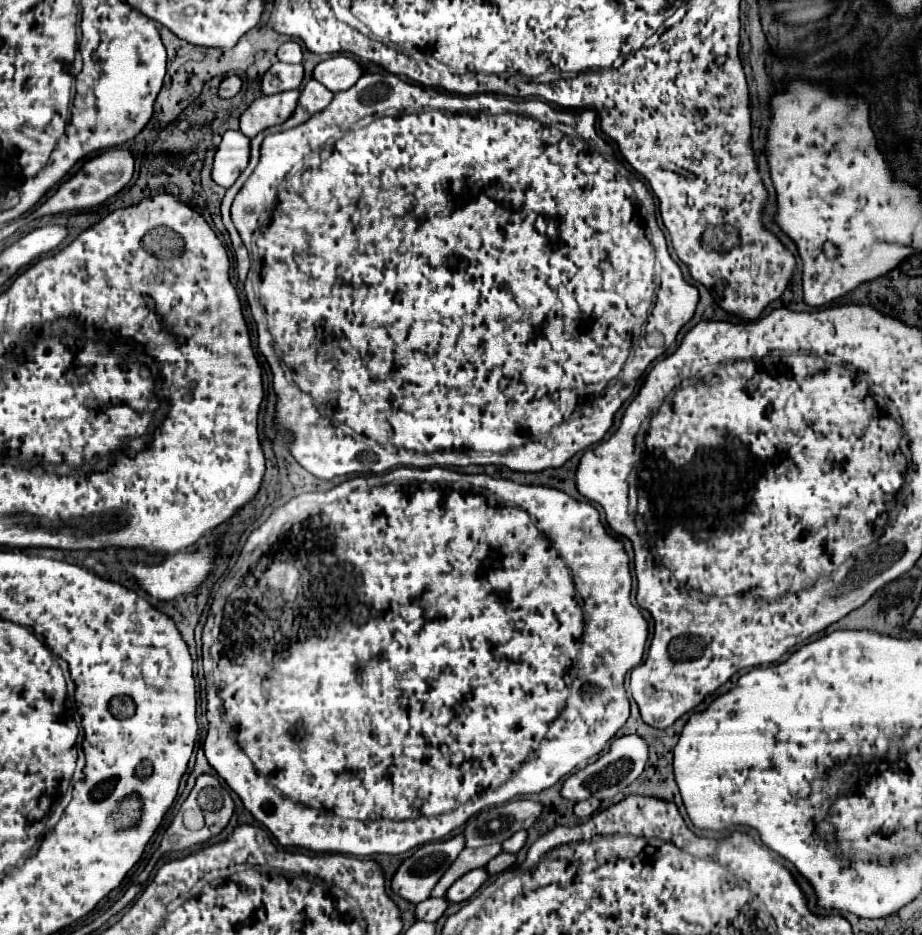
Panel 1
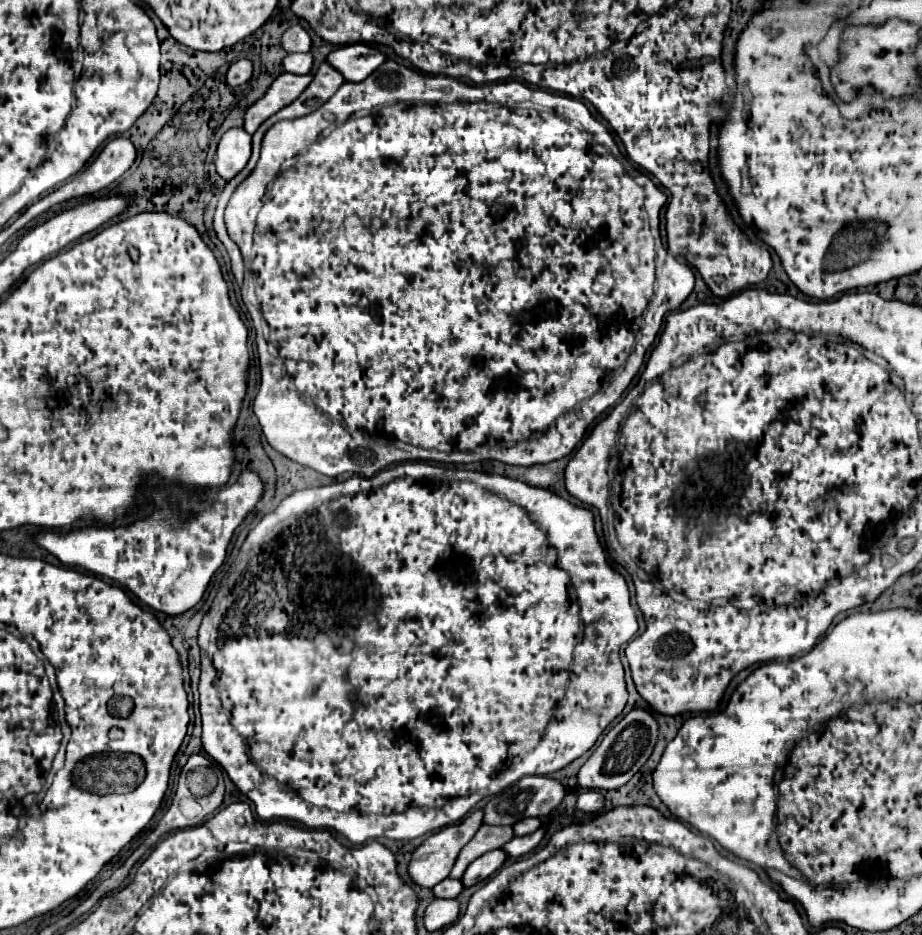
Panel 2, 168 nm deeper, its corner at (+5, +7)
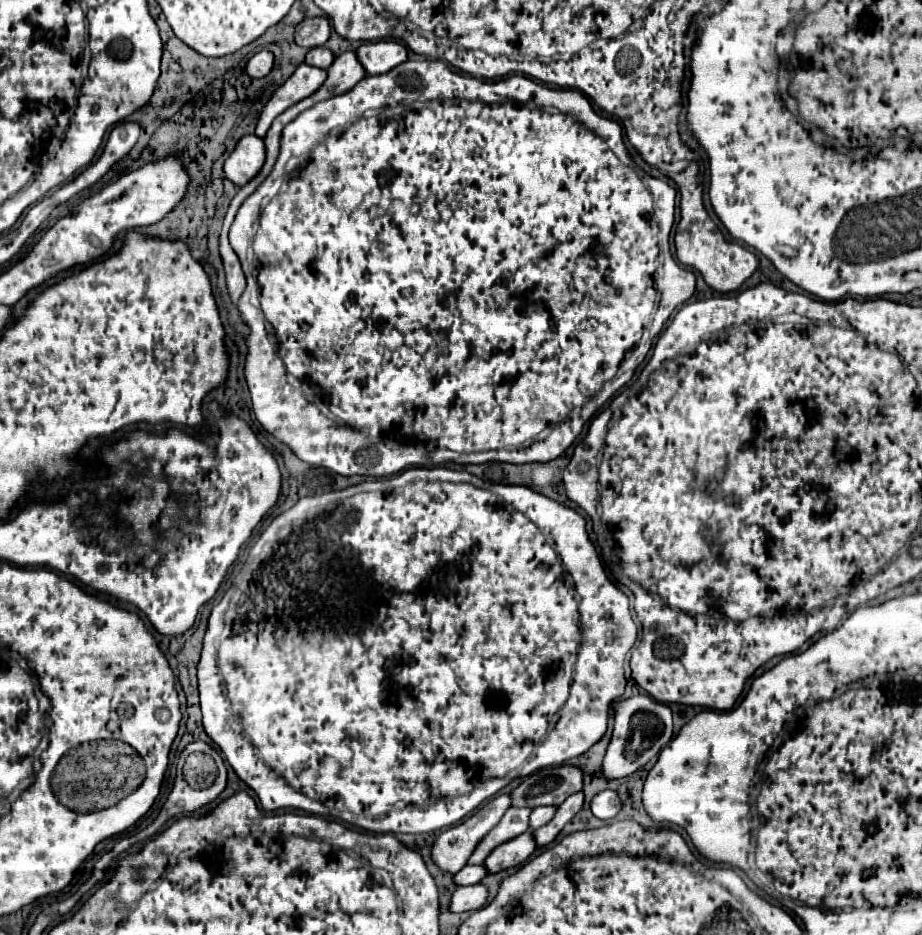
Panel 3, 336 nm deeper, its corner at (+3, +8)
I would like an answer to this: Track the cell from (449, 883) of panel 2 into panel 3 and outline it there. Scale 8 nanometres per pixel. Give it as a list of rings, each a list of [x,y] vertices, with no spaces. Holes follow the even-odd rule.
[[[464,866],[458,874],[454,874],[454,884],[456,886],[472,886],[478,884],[486,876],[484,866]]]

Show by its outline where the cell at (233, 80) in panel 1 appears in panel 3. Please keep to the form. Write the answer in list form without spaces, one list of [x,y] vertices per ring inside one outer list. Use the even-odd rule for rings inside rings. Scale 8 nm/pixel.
[[[262,50],[262,52],[258,52],[256,56],[252,56],[252,58],[248,60],[248,64],[246,64],[246,74],[248,74],[250,78],[262,78],[262,76],[266,76],[266,74],[270,72],[272,62],[274,62],[274,56],[272,56],[268,50]]]

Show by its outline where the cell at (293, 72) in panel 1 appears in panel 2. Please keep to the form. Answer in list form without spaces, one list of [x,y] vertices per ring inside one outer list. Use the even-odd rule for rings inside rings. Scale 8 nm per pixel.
[[[292,53],[284,59],[282,69],[290,73],[310,73],[312,69],[312,55],[310,53]]]

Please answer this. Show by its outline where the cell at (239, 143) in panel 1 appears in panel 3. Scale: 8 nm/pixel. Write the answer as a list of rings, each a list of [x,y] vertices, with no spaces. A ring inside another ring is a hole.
[[[250,134],[242,136],[232,150],[232,154],[224,162],[224,174],[228,180],[232,180],[236,186],[246,184],[264,162],[264,142],[262,138]]]

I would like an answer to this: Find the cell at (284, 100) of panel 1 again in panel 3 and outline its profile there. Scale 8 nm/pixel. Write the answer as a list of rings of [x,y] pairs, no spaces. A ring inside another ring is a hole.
[[[300,64],[294,70],[294,74],[280,88],[276,88],[272,98],[264,104],[260,118],[258,118],[258,124],[256,124],[256,136],[264,138],[272,120],[278,114],[282,114],[292,104],[310,96],[314,90],[318,90],[318,86],[322,86],[324,80],[326,80],[326,72],[322,68]]]

